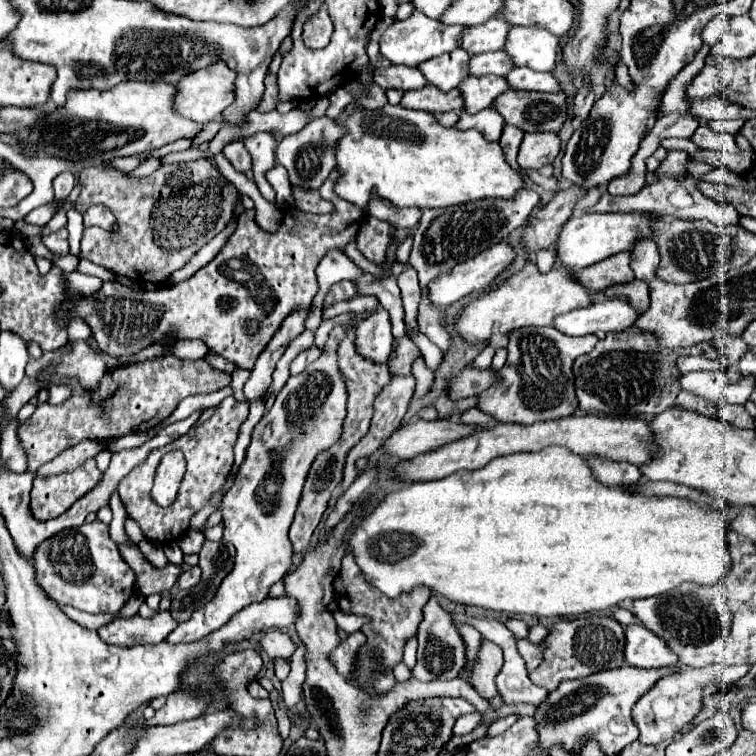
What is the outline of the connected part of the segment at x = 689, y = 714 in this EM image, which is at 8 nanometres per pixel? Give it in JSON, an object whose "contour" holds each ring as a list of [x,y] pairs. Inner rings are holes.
{"contour":[[[709,665],[703,669],[693,669],[687,667],[681,673],[663,677],[655,683],[655,687],[651,691],[647,691],[633,707],[633,721],[639,727],[641,735],[639,741],[645,745],[657,745],[661,741],[673,739],[673,735],[677,731],[681,731],[687,723],[691,723],[691,719],[701,711],[701,701],[703,701],[703,693],[707,685],[713,683],[735,683],[739,677],[745,677],[749,673],[747,665],[741,667],[721,667],[721,665]]]}

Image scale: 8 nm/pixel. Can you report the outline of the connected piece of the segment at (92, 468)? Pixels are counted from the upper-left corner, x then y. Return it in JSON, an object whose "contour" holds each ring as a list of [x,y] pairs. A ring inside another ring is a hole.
{"contour":[[[87,459],[73,471],[41,477],[35,475],[31,489],[31,515],[37,521],[49,521],[63,515],[77,499],[93,491],[101,481],[101,471],[97,469],[95,459]]]}

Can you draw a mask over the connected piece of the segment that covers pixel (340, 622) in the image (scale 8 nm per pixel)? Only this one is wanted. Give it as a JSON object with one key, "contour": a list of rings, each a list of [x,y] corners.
{"contour":[[[337,610],[333,616],[337,627],[345,629],[347,633],[355,633],[355,631],[359,631],[365,623],[369,623],[369,621],[367,621],[365,617],[361,617],[361,615],[345,613],[341,610]]]}

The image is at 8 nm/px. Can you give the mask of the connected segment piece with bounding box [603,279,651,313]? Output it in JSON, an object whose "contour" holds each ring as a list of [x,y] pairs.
{"contour":[[[633,279],[629,283],[619,283],[619,285],[613,285],[613,287],[607,287],[603,291],[607,297],[623,297],[629,301],[629,305],[639,311],[639,313],[645,313],[651,305],[651,299],[649,299],[649,285],[641,279]]]}

